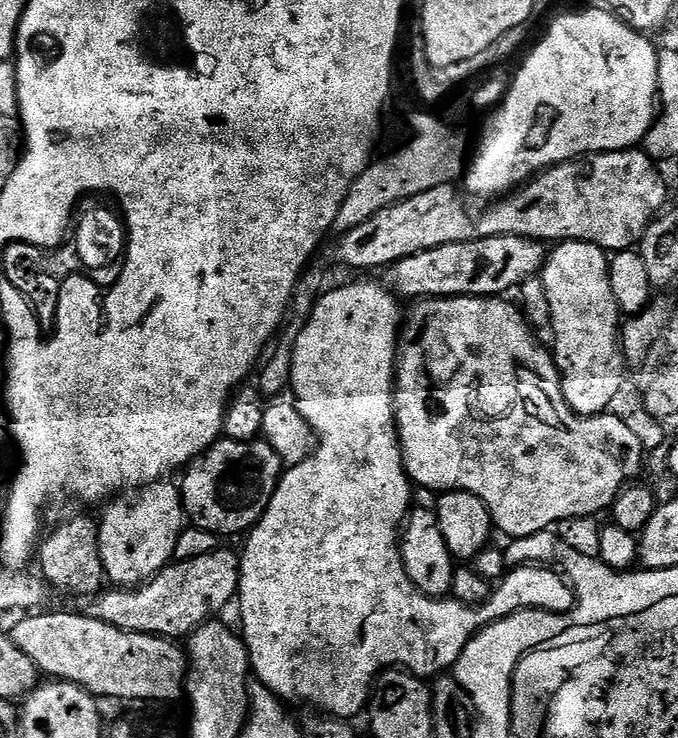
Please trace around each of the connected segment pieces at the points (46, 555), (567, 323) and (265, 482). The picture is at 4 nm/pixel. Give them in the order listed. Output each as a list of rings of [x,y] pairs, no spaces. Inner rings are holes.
[[[68,516],[49,536],[47,533],[38,546],[38,564],[39,560],[39,571],[53,589],[61,588],[72,596],[92,598],[105,587],[104,562],[100,553],[100,526],[88,516]]]
[[[566,240],[555,245],[547,253],[542,269],[546,286],[546,302],[550,302],[552,322],[550,333],[556,339],[554,367],[560,374],[560,388],[569,406],[579,416],[599,416],[612,404],[612,399],[624,384],[626,361],[622,351],[622,313],[620,303],[610,286],[608,273],[609,253],[586,240]]]
[[[221,438],[187,465],[184,474],[182,495],[187,519],[197,528],[227,538],[235,532],[247,533],[264,517],[270,498],[280,485],[282,465],[264,438],[251,442]]]

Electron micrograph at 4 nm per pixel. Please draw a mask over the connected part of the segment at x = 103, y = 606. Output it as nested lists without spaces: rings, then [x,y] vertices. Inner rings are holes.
[[[217,550],[210,554],[202,554],[198,558],[189,560],[176,560],[169,563],[168,567],[162,569],[158,575],[151,580],[133,587],[131,590],[104,590],[91,601],[92,604],[86,608],[87,615],[96,620],[106,622],[110,626],[120,628],[124,632],[150,632],[154,636],[165,638],[191,637],[196,629],[203,624],[209,623],[215,614],[223,613],[227,604],[237,599],[240,591],[240,556],[237,553]]]

